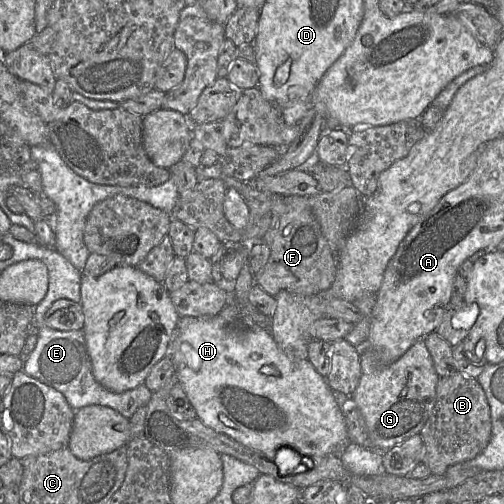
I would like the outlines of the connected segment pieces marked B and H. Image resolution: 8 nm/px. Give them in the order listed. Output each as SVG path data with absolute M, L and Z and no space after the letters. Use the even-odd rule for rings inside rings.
M458 371L439 378L435 405L420 435L424 444L421 463L429 468L431 475L445 474L450 466L480 454L491 438L491 418L486 395L477 379Z
M220 315L212 317L182 317L179 319L176 333L169 345L170 357L179 384L196 412L196 418L218 433L225 434L237 442L263 453L273 459L280 448L292 451L299 459L304 457L322 458L328 455L339 455L348 443L348 434L343 414L334 398L333 390L326 379L320 376L308 359L293 361L279 347L270 331L263 329L236 329L230 326Z

